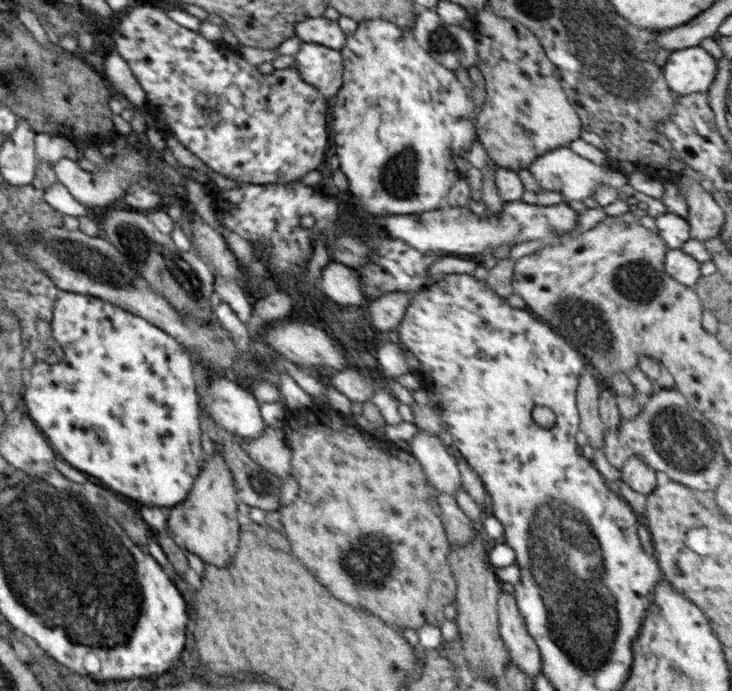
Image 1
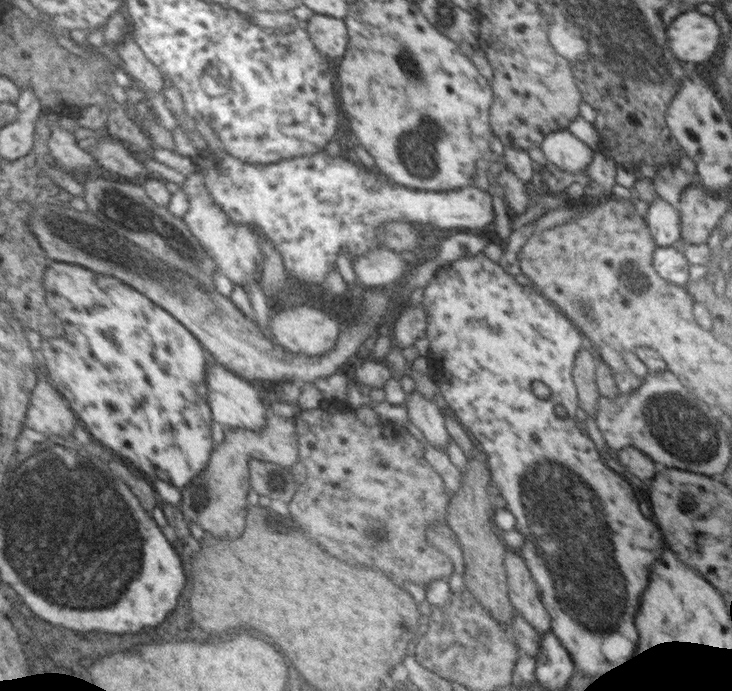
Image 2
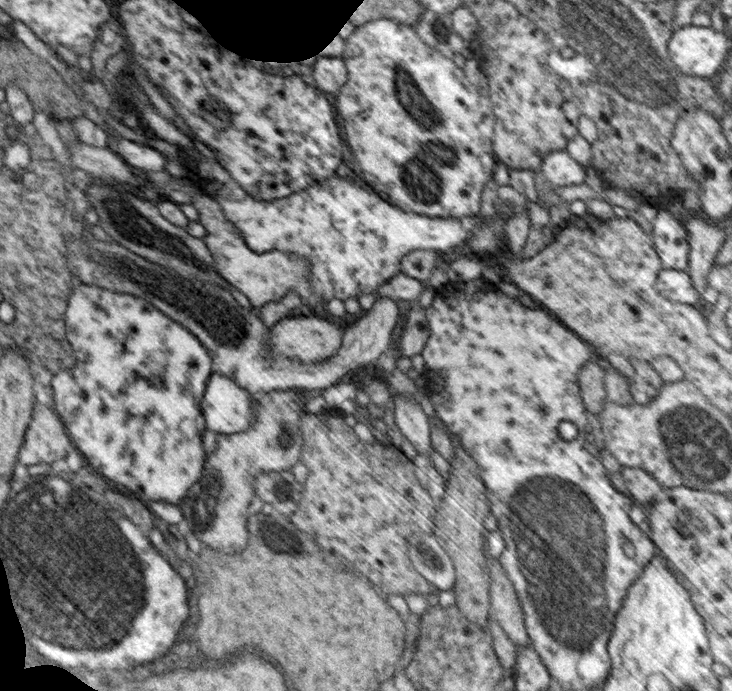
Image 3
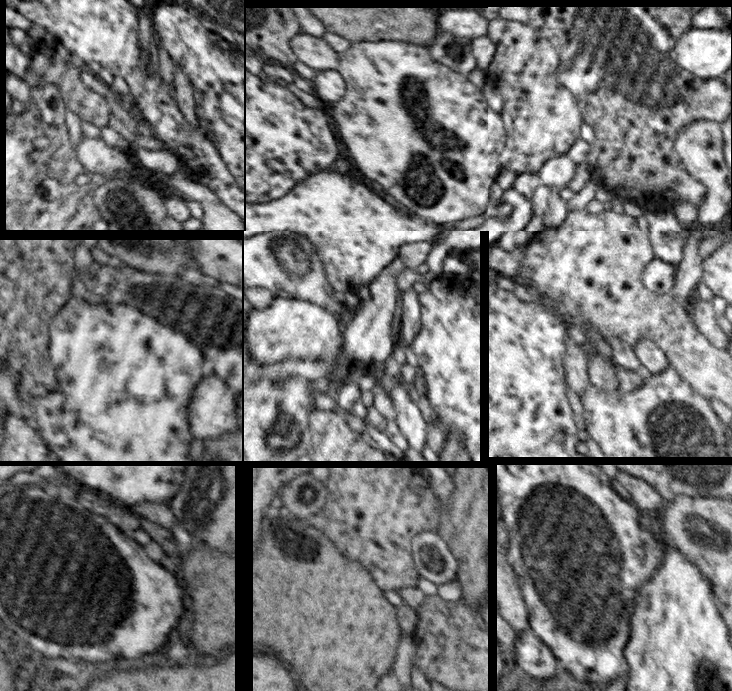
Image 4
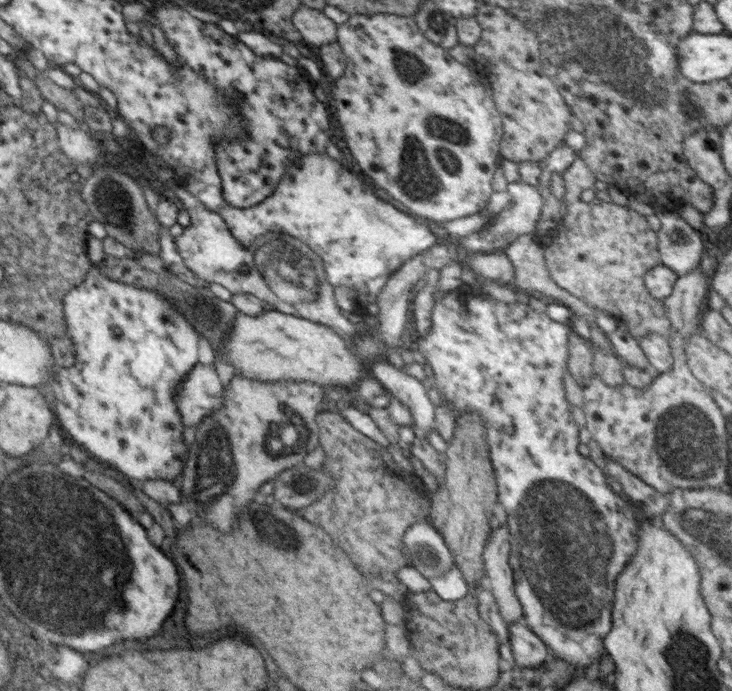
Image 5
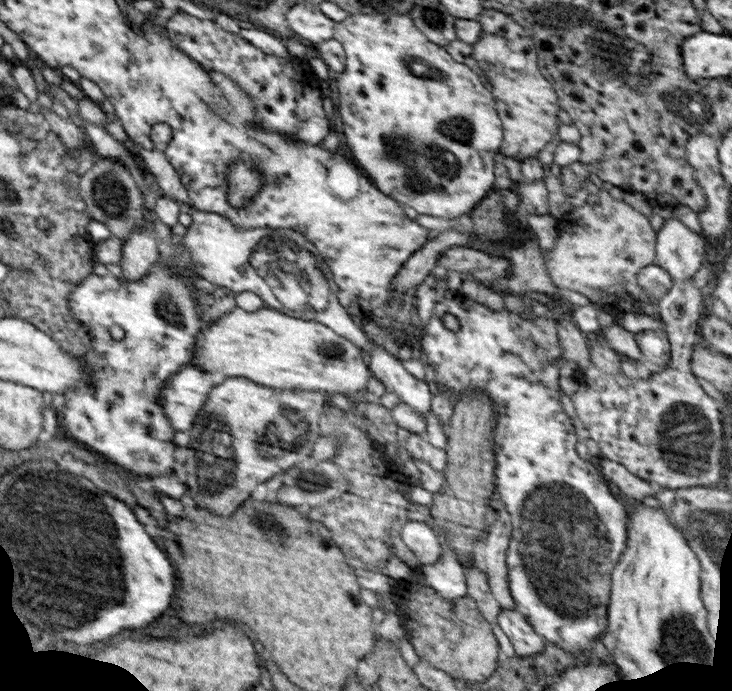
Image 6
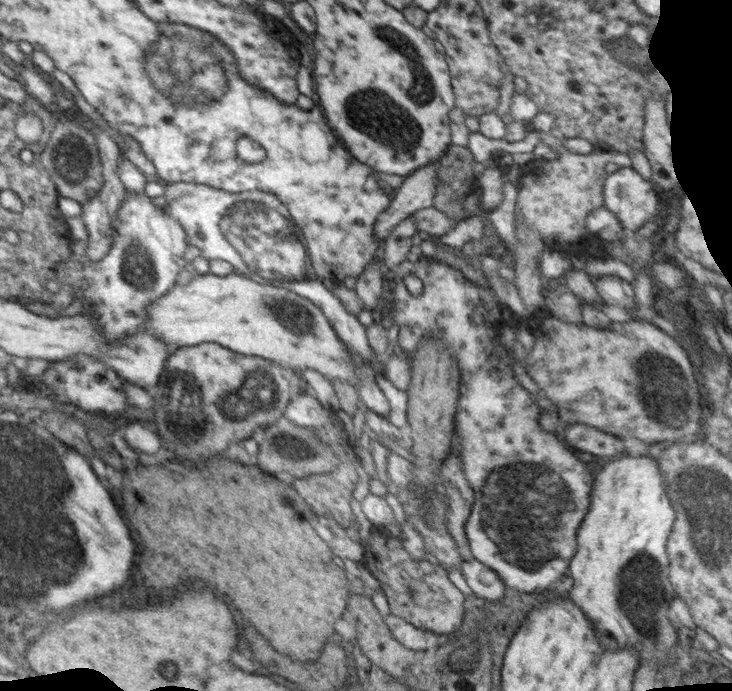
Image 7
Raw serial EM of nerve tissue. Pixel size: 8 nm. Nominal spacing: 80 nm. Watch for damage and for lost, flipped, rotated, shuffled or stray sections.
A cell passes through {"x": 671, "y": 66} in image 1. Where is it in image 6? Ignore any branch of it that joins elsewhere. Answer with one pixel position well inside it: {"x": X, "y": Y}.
{"x": 705, "y": 56}

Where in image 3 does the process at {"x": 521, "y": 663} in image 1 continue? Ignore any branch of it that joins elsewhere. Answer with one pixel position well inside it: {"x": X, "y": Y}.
{"x": 507, "y": 610}

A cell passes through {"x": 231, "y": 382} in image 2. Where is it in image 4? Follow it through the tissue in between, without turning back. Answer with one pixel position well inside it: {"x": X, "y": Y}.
{"x": 214, "y": 413}

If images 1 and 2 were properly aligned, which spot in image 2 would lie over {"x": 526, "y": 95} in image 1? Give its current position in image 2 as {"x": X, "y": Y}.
{"x": 532, "y": 74}

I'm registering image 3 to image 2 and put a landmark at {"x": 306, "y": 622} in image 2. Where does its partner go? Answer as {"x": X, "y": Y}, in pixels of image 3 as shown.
{"x": 310, "y": 647}

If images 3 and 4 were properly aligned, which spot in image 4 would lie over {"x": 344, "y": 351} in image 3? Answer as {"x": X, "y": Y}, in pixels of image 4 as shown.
{"x": 342, "y": 342}

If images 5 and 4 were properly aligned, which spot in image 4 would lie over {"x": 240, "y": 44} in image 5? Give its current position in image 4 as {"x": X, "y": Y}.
{"x": 239, "y": 53}

